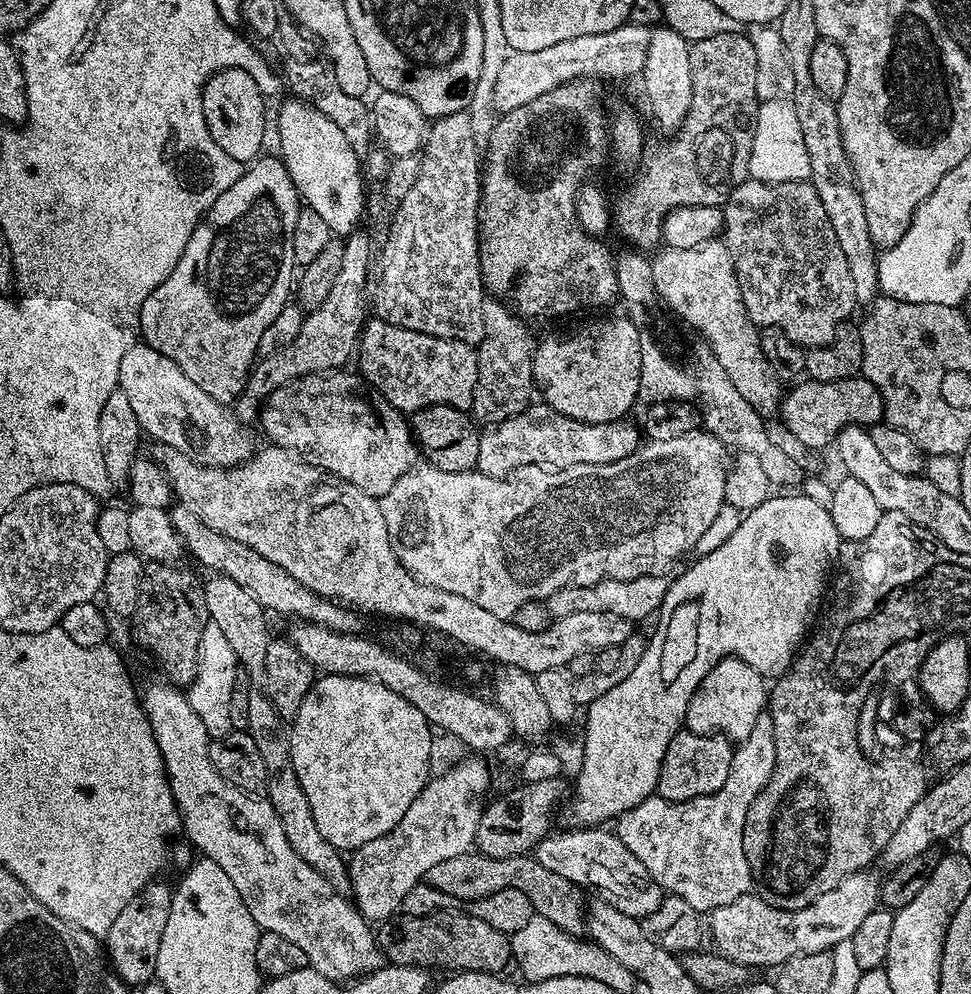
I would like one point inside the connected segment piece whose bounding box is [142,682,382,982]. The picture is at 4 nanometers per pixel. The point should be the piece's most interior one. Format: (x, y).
(228, 825)

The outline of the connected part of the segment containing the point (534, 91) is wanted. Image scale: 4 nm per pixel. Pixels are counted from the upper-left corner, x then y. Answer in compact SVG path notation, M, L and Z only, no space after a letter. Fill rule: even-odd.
M629 22L614 30L606 30L606 34L582 34L582 38L570 38L566 42L554 42L554 46L546 46L546 50L526 50L512 52L502 65L502 70L495 79L493 107L497 113L513 112L518 106L526 106L526 102L534 102L534 98L542 98L550 90L575 80L595 78L597 81L622 80L626 76L639 77L644 70L646 50L650 46L651 31L640 24Z

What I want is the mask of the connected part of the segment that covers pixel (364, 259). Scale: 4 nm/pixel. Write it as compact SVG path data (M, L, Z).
M363 230L353 232L344 240L341 269L337 273L329 297L322 302L322 306L318 310L305 317L302 329L298 332L298 337L294 338L294 342L290 342L288 347L283 347L282 350L278 350L272 355L261 357L253 365L253 369L250 371L248 380L244 385L244 391L234 404L236 417L241 423L250 424L250 421L253 423L259 417L260 403L263 403L274 389L281 388L281 386L289 384L290 381L297 380L302 376L321 375L341 369L338 367L347 362L352 352L355 353L360 334L363 332L363 327L368 318L363 290L368 280L371 262L373 265L374 256L372 260L372 244L369 236Z

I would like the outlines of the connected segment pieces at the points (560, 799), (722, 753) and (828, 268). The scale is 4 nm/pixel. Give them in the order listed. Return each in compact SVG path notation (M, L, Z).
M558 775L545 778L542 782L521 783L520 788L512 788L509 792L502 793L489 808L485 807L481 811L476 827L475 851L490 858L514 858L531 853L536 845L549 835L548 823L551 822L556 807L558 812L569 795L570 784L564 779L563 775Z
M687 730L676 732L674 738L670 738L670 746L666 746L656 792L664 800L693 800L699 796L712 796L722 782L726 782L726 774L730 774L733 751L733 741L726 736L703 736Z
M749 178L730 194L722 211L722 239L730 250L730 258L734 258L746 314L750 314L760 328L782 330L786 338L805 350L829 344L834 338L834 330L851 317L848 315L852 311L857 311L858 305L850 266L846 266L846 254L842 254L842 246L838 246L838 238L834 238L834 226L830 226L830 218L826 218L818 190L814 190L807 179L767 184Z

